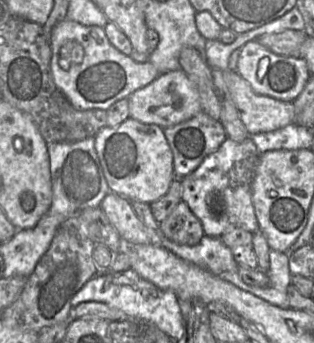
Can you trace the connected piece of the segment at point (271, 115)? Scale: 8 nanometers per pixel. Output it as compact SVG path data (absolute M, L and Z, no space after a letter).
M225 70L224 80L249 135L293 123L293 102L257 94L237 71Z

